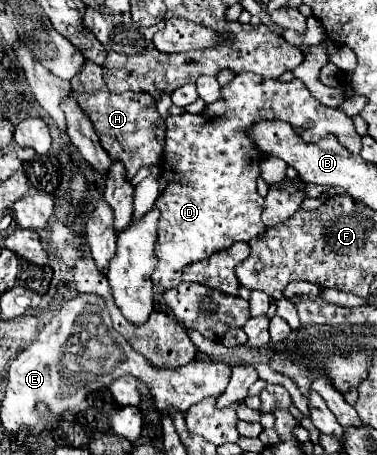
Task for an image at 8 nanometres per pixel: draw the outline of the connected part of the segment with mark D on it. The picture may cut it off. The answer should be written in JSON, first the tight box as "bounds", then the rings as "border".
{"bounds":[151,73,361,287],"border":[[[241,73],[221,87],[221,93],[223,97],[199,115],[183,113],[165,119],[161,191],[155,199],[161,219],[157,223],[159,263],[151,275],[153,287],[177,287],[185,265],[203,261],[237,241],[249,241],[265,229],[261,221],[263,197],[257,197],[255,185],[263,155],[247,137],[247,127],[261,119],[285,119],[295,127],[313,121],[315,127],[301,131],[301,139],[315,143],[325,135],[335,135],[351,153],[361,151],[361,137],[355,133],[351,117],[339,109],[321,105],[299,79],[281,83],[277,79]]]}

